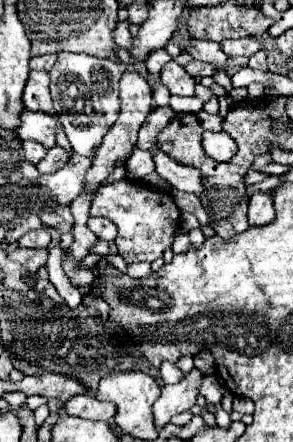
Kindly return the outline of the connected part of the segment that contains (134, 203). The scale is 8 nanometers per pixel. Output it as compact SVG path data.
M118 180L106 184L98 190L96 198L92 200L90 216L104 216L118 226L118 254L128 262L154 262L162 258L162 252L170 248L174 240L174 232L180 224L180 212L168 192L160 192L148 188L144 182L138 180Z

